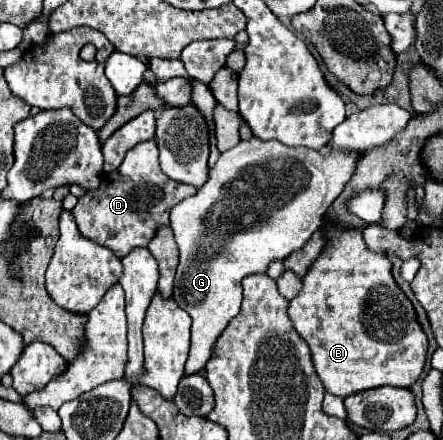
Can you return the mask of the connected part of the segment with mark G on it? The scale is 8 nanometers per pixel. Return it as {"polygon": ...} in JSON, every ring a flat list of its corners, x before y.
{"polygon":[[257,137,249,139,249,141,241,141,239,145,235,145,233,149,221,153,219,161,213,165,213,169,209,169,209,179,207,183,193,195,193,197,187,197,185,201,177,203,173,209,171,209,171,229,175,233,175,241,179,245,179,251,181,251,181,259,179,259,179,267,177,267,177,275,175,275,175,289,173,289,173,299,175,303,185,309,191,319,193,319,193,327,191,327,191,353,189,353,189,361,187,361,187,367,185,367,185,373,187,375,193,375,193,373,199,373,205,369,207,361,213,357,215,353,215,343,217,339,221,337,221,333,225,331,225,327,229,325,229,321,239,313,241,309,241,279,247,277,247,275,253,275,253,273,265,273,267,271,267,265,275,259,285,259,289,257,293,251,301,249,309,237,321,227,321,221,327,213,327,209,331,207,331,203,341,195,341,191,345,189,347,181,351,179,351,175,355,173,355,167,357,167,357,153,329,153,331,149,325,149,325,151,313,151,313,149,307,149,307,147,289,147,289,145,283,145,279,141,261,141]]}

